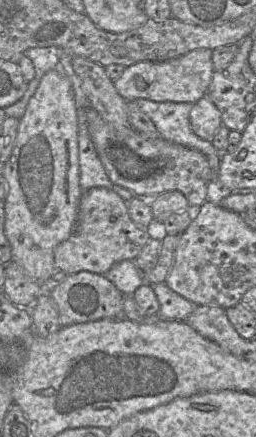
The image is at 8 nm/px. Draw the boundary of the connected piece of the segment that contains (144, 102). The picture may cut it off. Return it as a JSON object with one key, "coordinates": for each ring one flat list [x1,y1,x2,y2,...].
{"coordinates":[[137,99,133,102,136,102,138,108,150,118,161,138,200,151,213,172,212,181,217,180,221,153,210,141,199,138,192,131,189,114,193,104,147,99]]}

